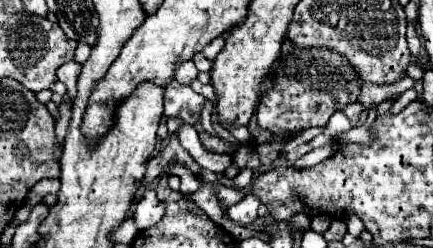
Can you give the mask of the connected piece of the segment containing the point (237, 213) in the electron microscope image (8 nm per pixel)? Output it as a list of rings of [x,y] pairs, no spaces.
[[[246,195],[238,205],[232,205],[228,209],[228,217],[238,225],[252,225],[258,219],[258,207],[260,207],[258,197]]]

